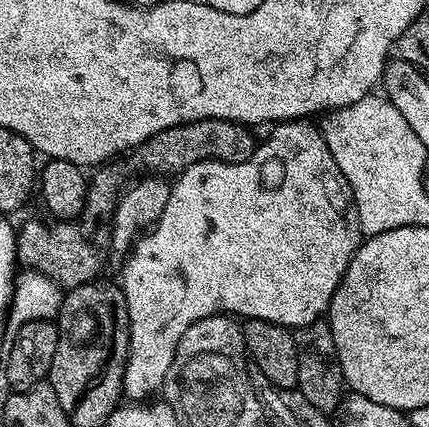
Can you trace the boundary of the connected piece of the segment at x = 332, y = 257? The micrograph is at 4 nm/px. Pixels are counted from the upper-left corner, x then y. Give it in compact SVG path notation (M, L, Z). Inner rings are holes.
M302 119L277 123L271 129L273 132L265 140L261 139L257 143L252 157L246 162L214 166L213 161L203 160L179 173L171 181L170 198L166 202L166 210L162 210L156 225L143 233L132 245L126 256L128 261L125 262L124 269L121 270L120 277L118 277L128 311L128 361L124 367L123 395L127 399L129 396L129 401L147 401L149 398L155 397L152 396L155 392L157 395L163 389L164 379L170 370L170 362L174 362L174 354L182 334L186 334L189 326L202 318L227 314L244 320L265 320L271 324L280 324L286 329L295 330L317 323L327 313L328 303L332 300L334 290L338 290L338 286L350 266L353 254L361 246L362 233L350 186L346 182L342 170L338 170L338 162L334 162L334 154L330 154L330 146L326 146L323 131L317 125L315 128L314 125L308 123L312 122Z

